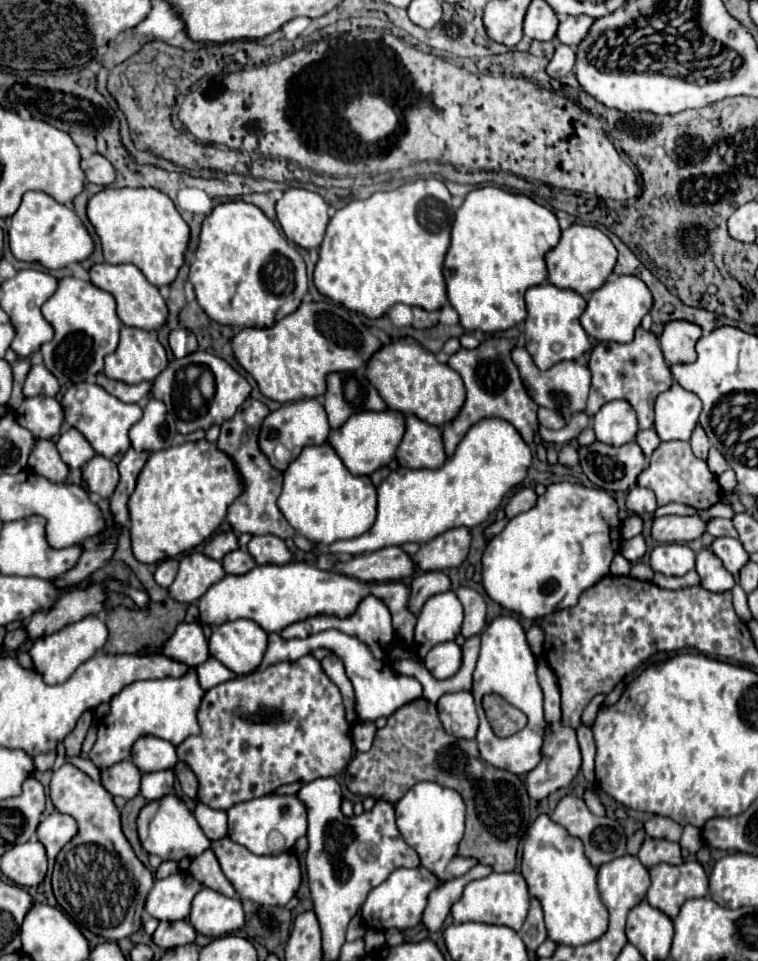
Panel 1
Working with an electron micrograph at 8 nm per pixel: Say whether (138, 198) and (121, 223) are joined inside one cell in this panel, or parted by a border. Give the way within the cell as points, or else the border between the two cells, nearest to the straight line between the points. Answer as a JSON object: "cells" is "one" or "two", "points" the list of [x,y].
{"cells":"one","points":[[136,213]]}

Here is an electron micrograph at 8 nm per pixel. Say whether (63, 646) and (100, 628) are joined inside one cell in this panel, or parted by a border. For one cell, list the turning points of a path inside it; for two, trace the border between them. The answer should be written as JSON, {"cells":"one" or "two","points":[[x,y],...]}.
{"cells":"one","points":[[76,635]]}

